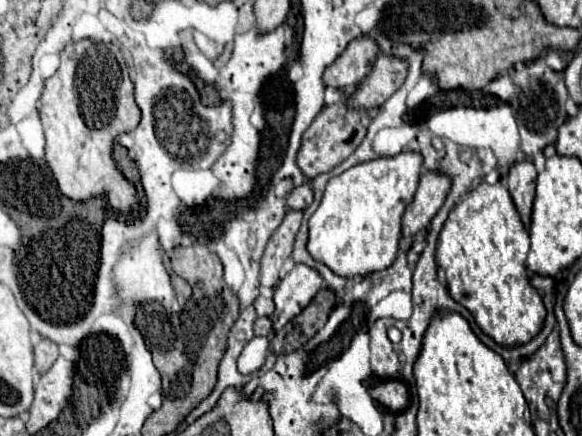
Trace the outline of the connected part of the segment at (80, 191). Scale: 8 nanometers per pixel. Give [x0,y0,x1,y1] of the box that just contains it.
[39,41,141,213]

